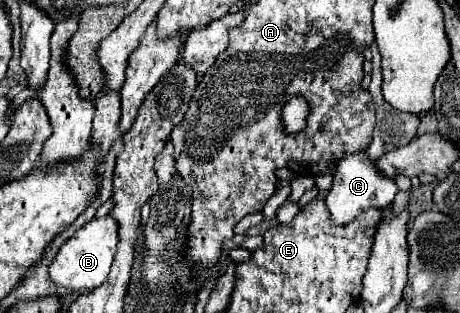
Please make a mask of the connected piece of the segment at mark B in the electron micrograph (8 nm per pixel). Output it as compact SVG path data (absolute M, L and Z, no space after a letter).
M109 215L101 219L91 219L71 239L67 239L61 245L57 257L49 265L49 279L57 287L77 293L89 293L107 281L109 267L115 257L115 247L117 247L117 221L113 221Z

